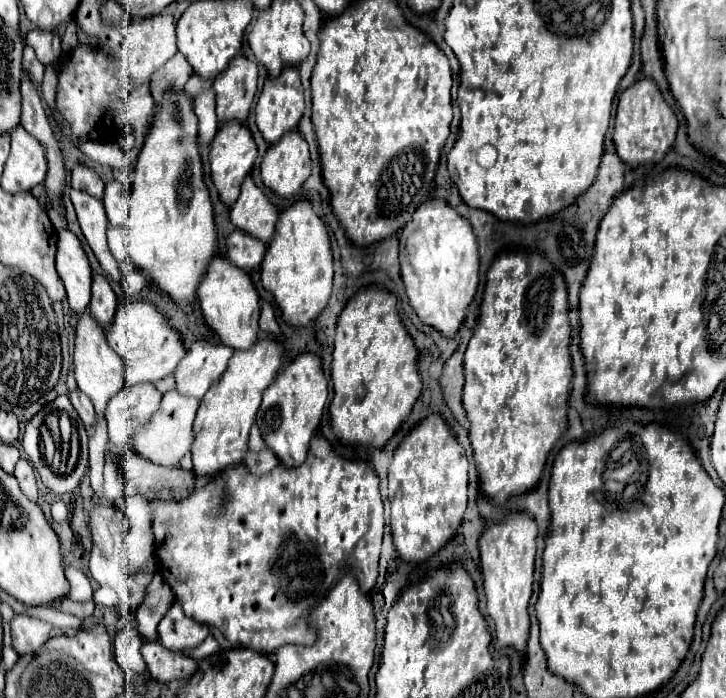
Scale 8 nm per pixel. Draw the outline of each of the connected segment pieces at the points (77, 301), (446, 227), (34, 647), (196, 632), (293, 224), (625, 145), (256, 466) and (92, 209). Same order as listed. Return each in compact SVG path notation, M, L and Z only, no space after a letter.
M69 229L59 231L57 273L65 285L69 307L77 315L83 313L91 299L91 267L81 241Z
M429 199L415 209L411 221L399 231L399 243L401 277L411 307L423 323L435 327L445 337L453 337L467 315L465 309L479 283L477 237L471 223L447 201Z
M15 615L11 623L11 635L13 635L13 649L19 655L37 655L45 647L45 643L51 639L51 631L55 627L51 623L39 621L35 617L27 615Z
M175 603L159 623L159 643L173 653L187 653L209 635L205 623L197 623L179 611Z
M301 199L279 215L275 235L261 263L261 283L275 297L283 319L291 325L307 325L327 305L333 285L333 251L329 231L313 211L311 199Z
M637 79L631 87L627 87L619 95L617 115L615 115L615 131L613 143L617 155L627 165L641 165L641 163L659 163L665 153L673 147L677 135L677 119L673 109L665 103L657 83L653 79Z
M263 447L261 451L251 451L247 449L245 457L243 457L243 463L249 467L249 471L253 475L263 475L267 471L271 471L271 467L275 467L279 459L275 457L275 453L271 453L269 447Z
M71 189L71 201L75 205L81 231L85 235L89 247L93 249L95 257L99 259L101 267L105 269L105 273L111 279L121 281L121 265L113 257L113 253L107 245L109 221L107 221L107 215L105 215L103 201L93 197L93 195L87 195L85 191L77 191L77 189Z

